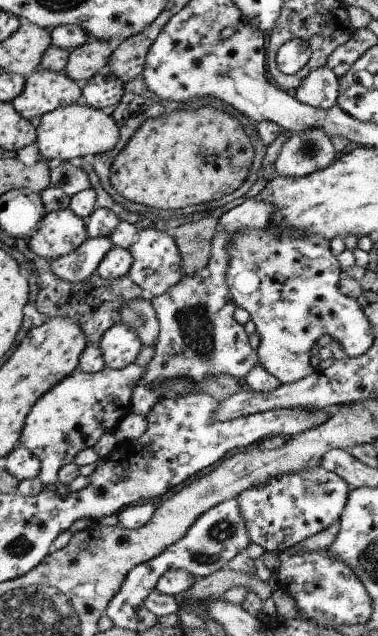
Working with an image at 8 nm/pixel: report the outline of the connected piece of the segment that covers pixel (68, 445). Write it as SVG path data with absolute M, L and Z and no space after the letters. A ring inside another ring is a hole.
M132 363L116 370L104 367L95 373L74 370L36 400L26 414L26 418L24 418L17 446L26 448L32 456L39 460L37 479L44 487L57 481L58 468L70 463L77 452L94 446L102 434L111 433L116 424L131 412L130 396L132 388L138 384L144 370L145 367L140 368L140 366Z

